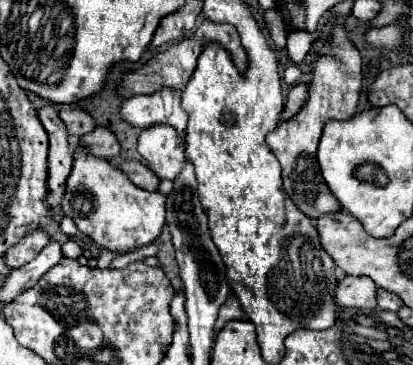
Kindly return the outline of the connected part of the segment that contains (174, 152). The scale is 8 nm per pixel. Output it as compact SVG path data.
M152 125L138 137L138 151L160 179L176 179L186 165L184 139L172 125Z

